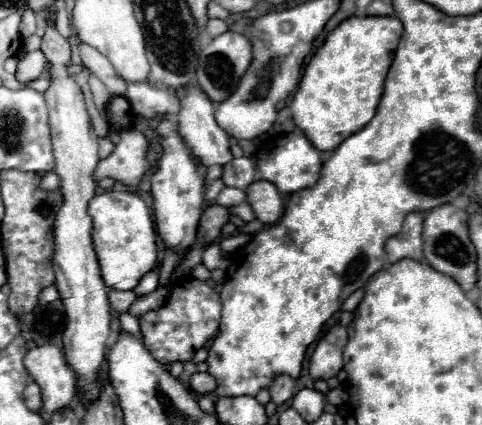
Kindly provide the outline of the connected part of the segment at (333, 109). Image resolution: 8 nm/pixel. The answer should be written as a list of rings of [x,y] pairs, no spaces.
[[[351,16],[343,20],[333,32],[325,36],[323,46],[313,54],[309,64],[305,66],[303,78],[291,103],[278,114],[279,123],[291,119],[299,130],[313,142],[313,146],[321,152],[335,150],[347,136],[359,132],[373,116],[383,94],[383,80],[393,62],[395,48],[403,34],[403,24],[397,16]]]

